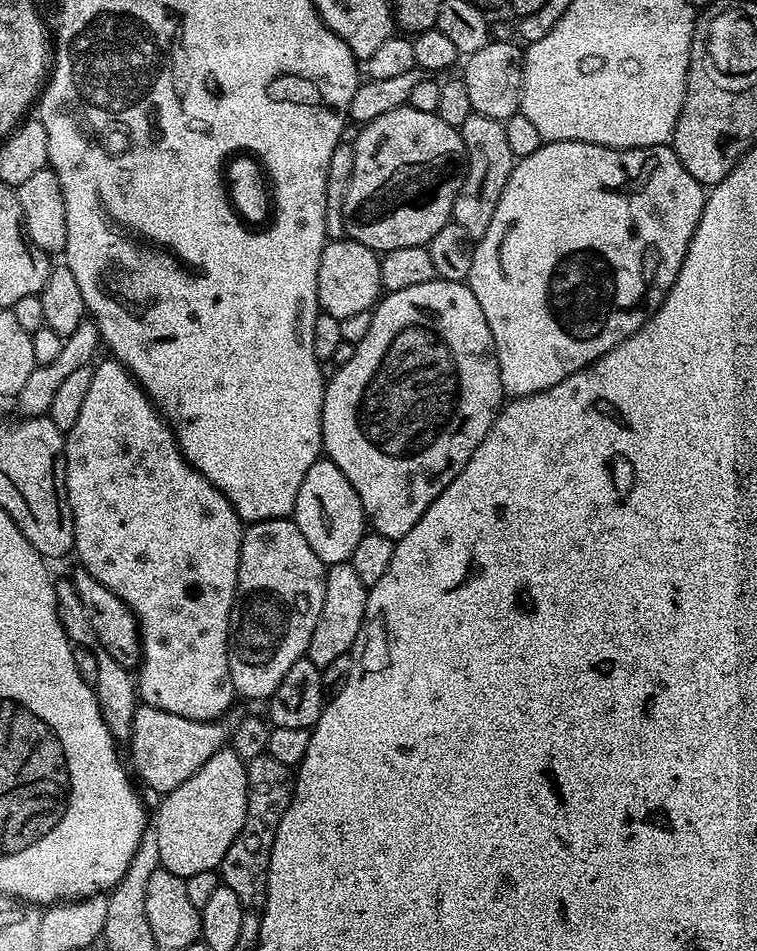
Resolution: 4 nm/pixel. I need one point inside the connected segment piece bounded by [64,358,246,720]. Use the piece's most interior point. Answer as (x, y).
(159, 535)

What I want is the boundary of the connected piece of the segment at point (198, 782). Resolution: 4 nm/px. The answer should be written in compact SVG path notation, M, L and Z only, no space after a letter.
M231 747L219 748L196 773L182 786L167 793L164 800L154 812L154 831L158 838L158 854L160 867L185 878L203 872L214 872L226 858L226 850L230 850L230 842L238 838L238 830L246 822L246 798L248 797L248 765L241 756L233 752Z

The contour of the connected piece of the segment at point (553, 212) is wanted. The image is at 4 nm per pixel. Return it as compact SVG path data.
M549 140L541 143L540 148L534 150L534 154L519 157L513 163L506 190L502 190L502 198L498 198L494 218L490 218L490 226L483 238L475 241L470 274L466 281L474 298L478 298L478 306L482 306L482 314L486 314L486 322L494 338L505 397L529 396L542 390L550 390L550 386L558 386L562 378L570 378L570 374L580 372L586 365L593 364L595 360L602 358L602 354L614 350L614 346L630 338L646 323L648 317L666 298L670 286L674 286L678 270L682 270L690 238L702 218L705 195L705 185L699 184L688 173L686 166L678 162L676 151L668 144L645 148L611 148L590 142Z

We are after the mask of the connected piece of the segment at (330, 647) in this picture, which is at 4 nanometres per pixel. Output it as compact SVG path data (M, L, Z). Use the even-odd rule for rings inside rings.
M350 562L329 564L324 573L326 582L326 598L322 598L322 614L318 614L318 626L314 626L314 634L310 634L310 646L306 659L314 662L314 666L323 670L334 662L334 658L349 655L356 639L362 630L362 622L366 614L369 585L358 578L354 566Z

